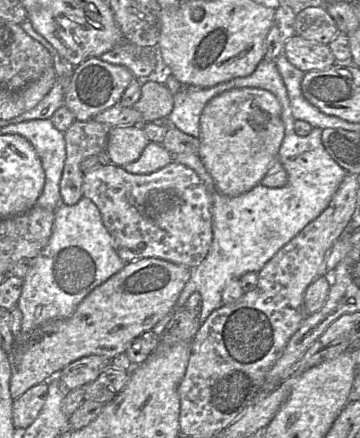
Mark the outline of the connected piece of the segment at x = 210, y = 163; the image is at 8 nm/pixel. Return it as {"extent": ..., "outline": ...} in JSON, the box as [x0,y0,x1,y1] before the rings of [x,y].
{"extent":[199,87,284,197],"outline":[[[244,87],[213,97],[200,116],[199,156],[217,189],[235,197],[260,184],[284,138],[282,108],[276,96],[265,89]]]}

